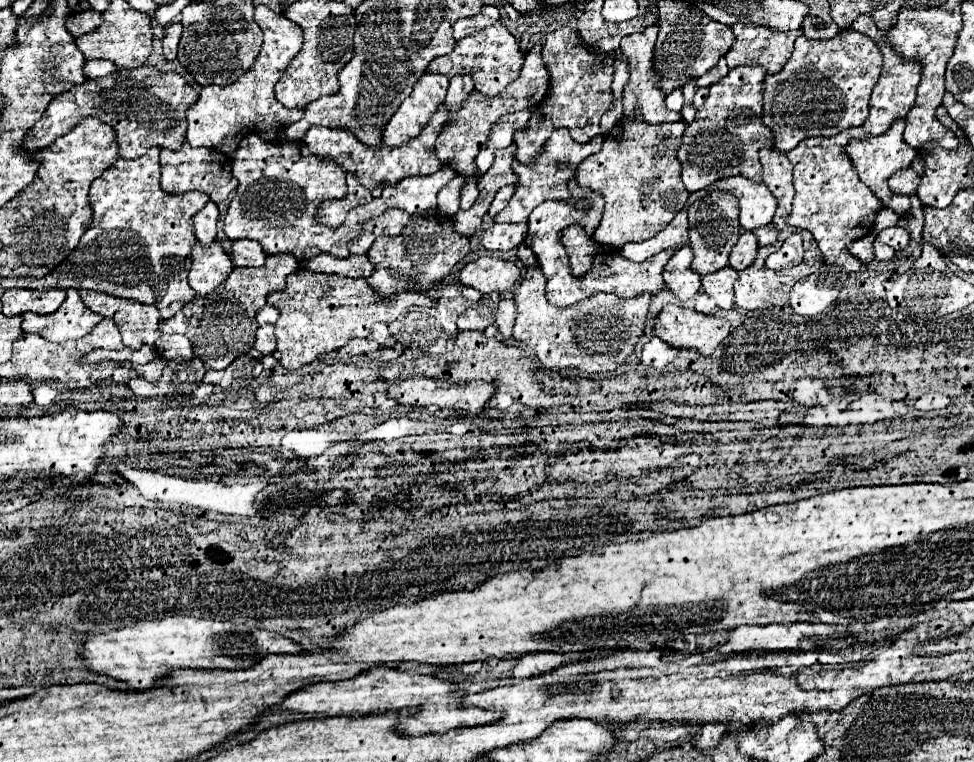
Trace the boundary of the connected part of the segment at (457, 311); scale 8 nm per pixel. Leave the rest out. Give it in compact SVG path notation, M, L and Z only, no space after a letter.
M446 284L442 288L444 294L442 298L436 300L434 306L412 306L408 312L404 312L402 316L398 316L392 324L390 324L390 332L392 336L404 346L404 348L418 348L422 352L432 352L432 354L444 354L454 346L458 328L456 328L456 318L462 314L462 310L466 310L472 302L476 302L482 294L470 286L464 284Z

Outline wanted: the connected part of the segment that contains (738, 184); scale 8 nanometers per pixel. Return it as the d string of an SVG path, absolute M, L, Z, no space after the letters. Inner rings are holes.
M746 176L726 178L722 188L734 192L740 202L740 226L746 230L754 230L770 224L776 212L776 198L766 188L764 182L746 180Z

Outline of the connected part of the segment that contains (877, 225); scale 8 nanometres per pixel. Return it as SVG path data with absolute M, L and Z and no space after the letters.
M882 208L882 212L876 216L876 222L874 222L874 230L880 232L882 228L888 228L888 226L896 226L896 222L900 220L898 212L890 212L888 208Z

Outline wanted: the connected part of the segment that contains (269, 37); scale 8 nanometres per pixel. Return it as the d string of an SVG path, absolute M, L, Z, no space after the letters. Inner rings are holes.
M258 4L254 8L254 20L264 32L264 44L260 48L260 54L256 56L250 70L246 70L234 84L218 86L208 84L200 90L198 100L186 110L188 118L188 142L196 146L216 148L220 146L228 136L234 136L242 130L250 130L252 134L266 130L266 128L286 128L294 122L298 122L306 108L286 108L278 104L274 96L274 84L280 80L284 68L288 62L298 54L302 46L302 28L288 20L282 14L272 12L270 8Z

